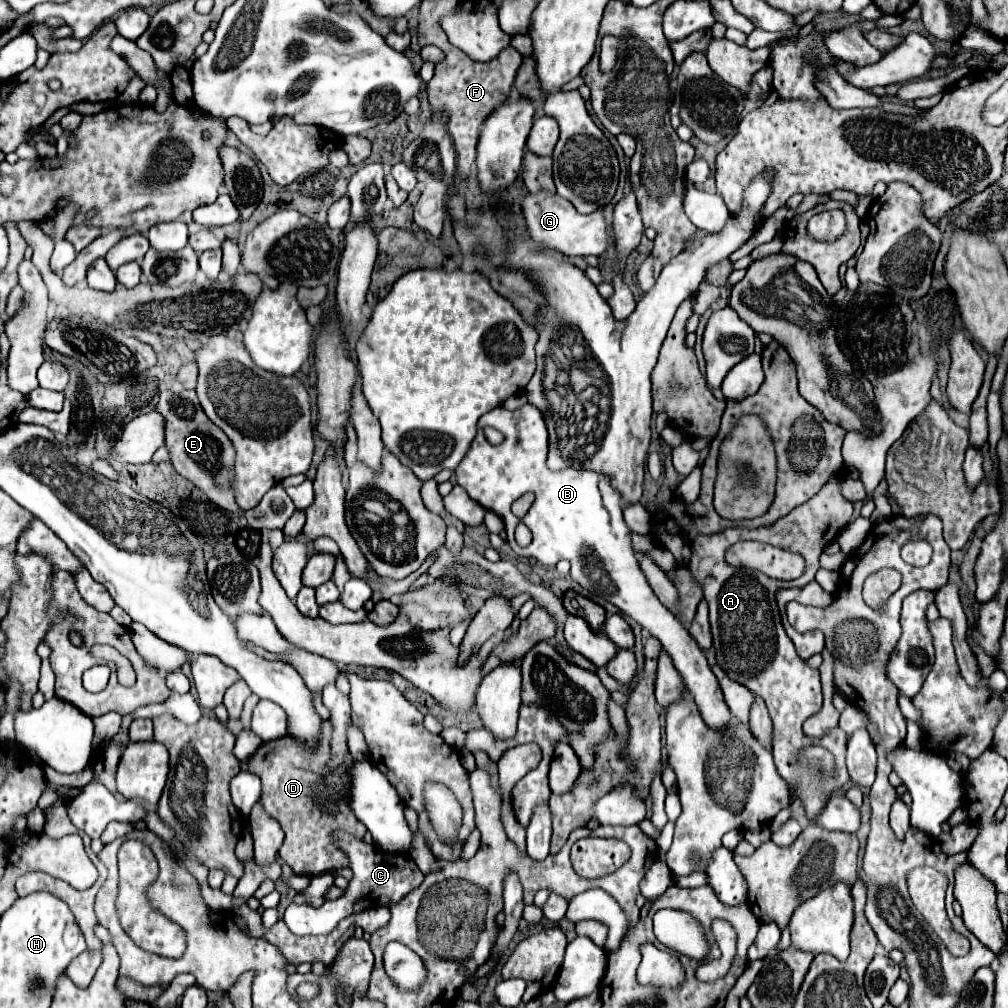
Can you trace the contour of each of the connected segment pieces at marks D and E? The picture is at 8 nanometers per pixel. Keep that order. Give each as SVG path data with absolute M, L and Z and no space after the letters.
M326 722L322 726L322 740L314 748L304 748L294 742L294 738L286 736L282 740L262 744L256 754L246 764L242 764L242 770L254 772L262 780L260 802L286 832L278 854L294 870L294 874L300 876L320 876L324 872L346 866L346 856L342 856L334 844L330 844L328 834L332 830L346 830L356 838L366 834L366 826L356 820L348 808L348 776L344 776L340 768L334 774L326 770L326 762L330 758L332 728Z
M162 390L156 412L164 418L164 446L174 470L198 486L220 508L244 514L244 510L240 510L234 502L234 492L230 488L234 478L234 448L230 440L226 440L226 434L206 418L196 392L182 390L180 394L174 394L172 390Z

